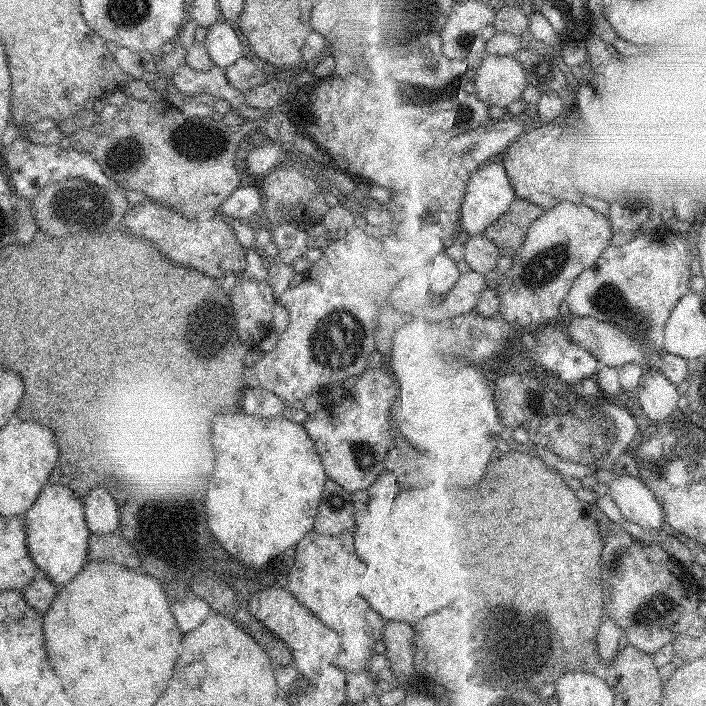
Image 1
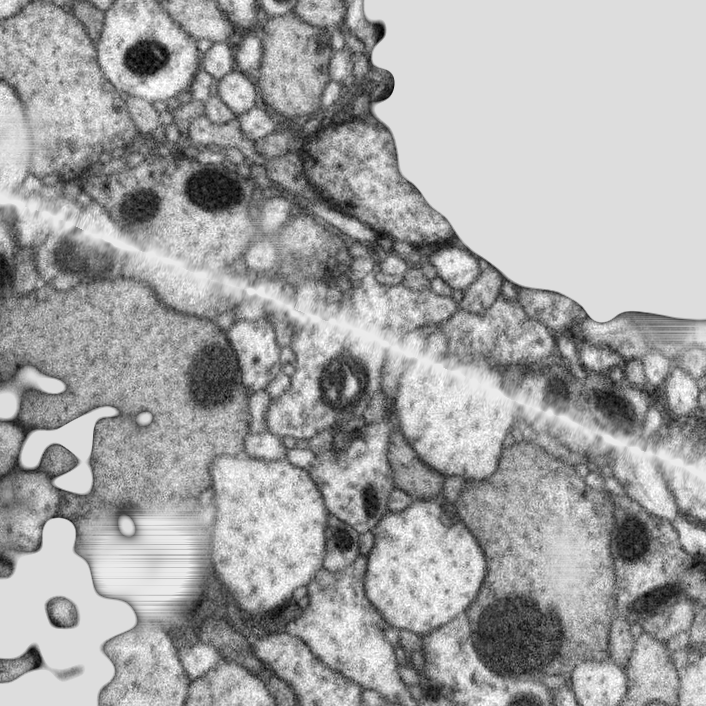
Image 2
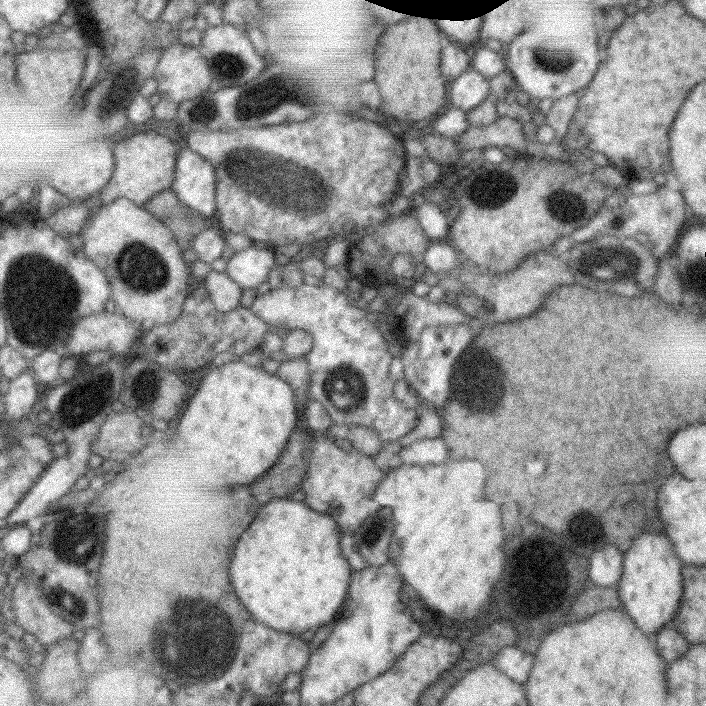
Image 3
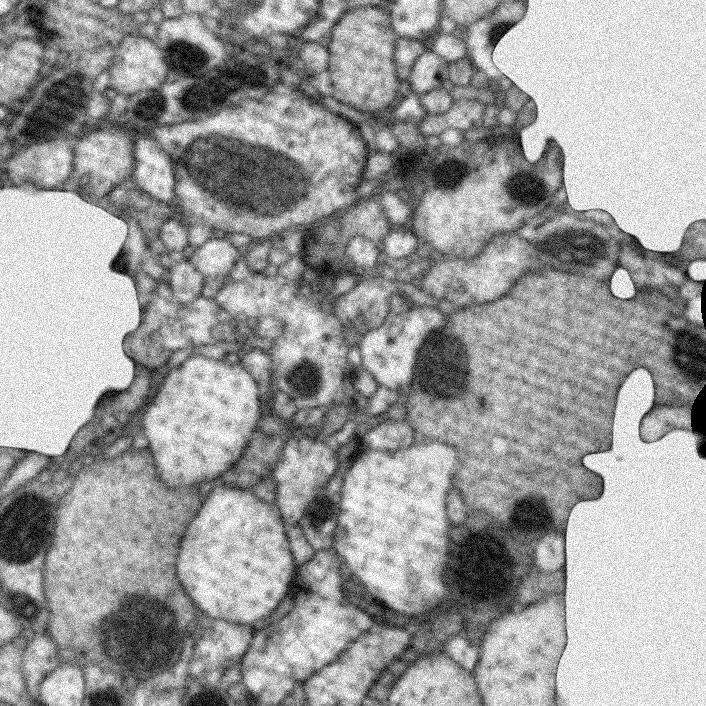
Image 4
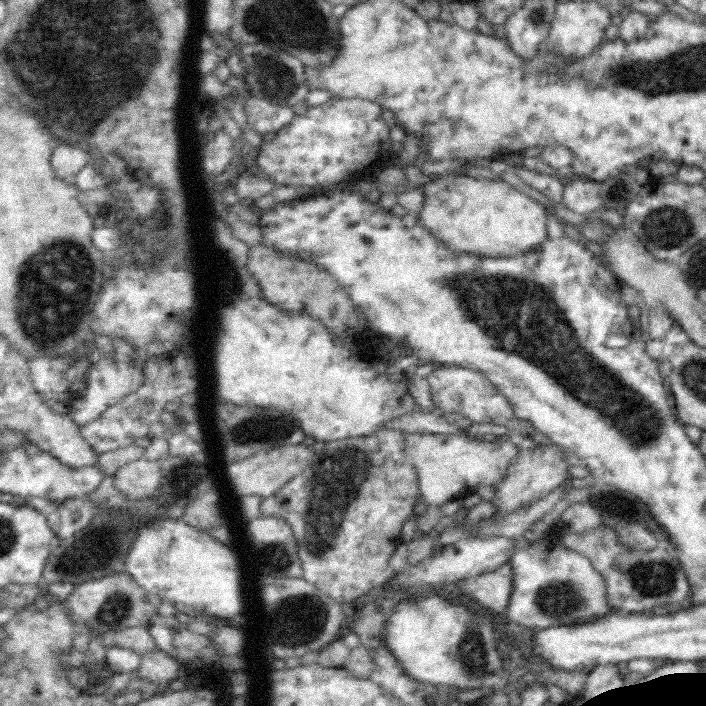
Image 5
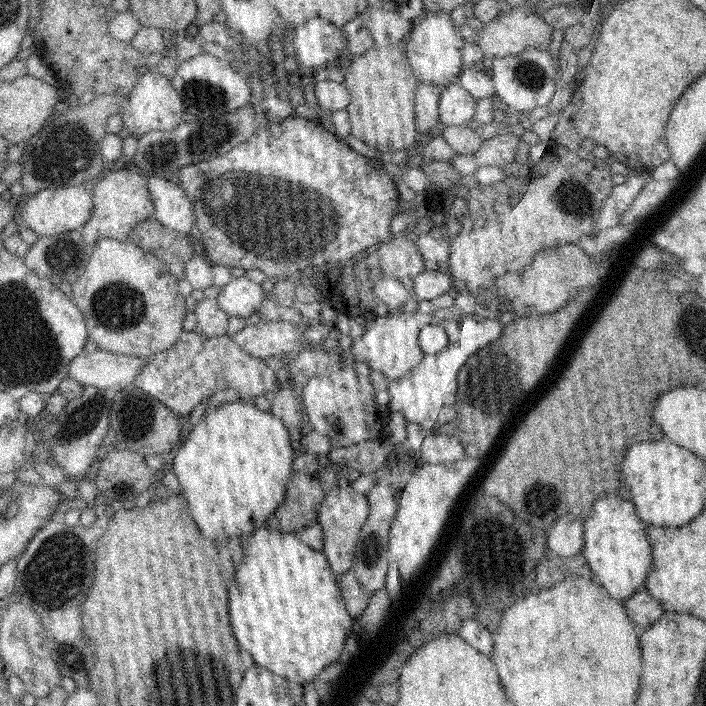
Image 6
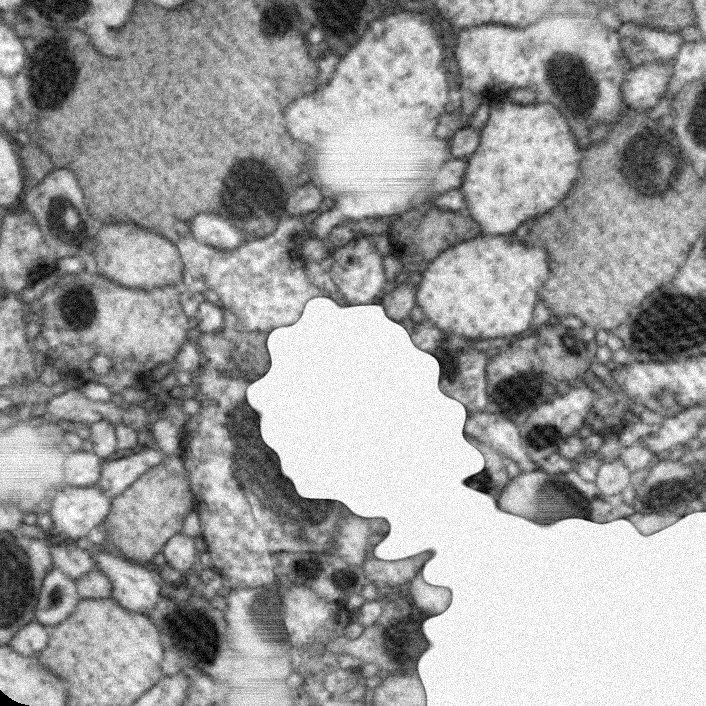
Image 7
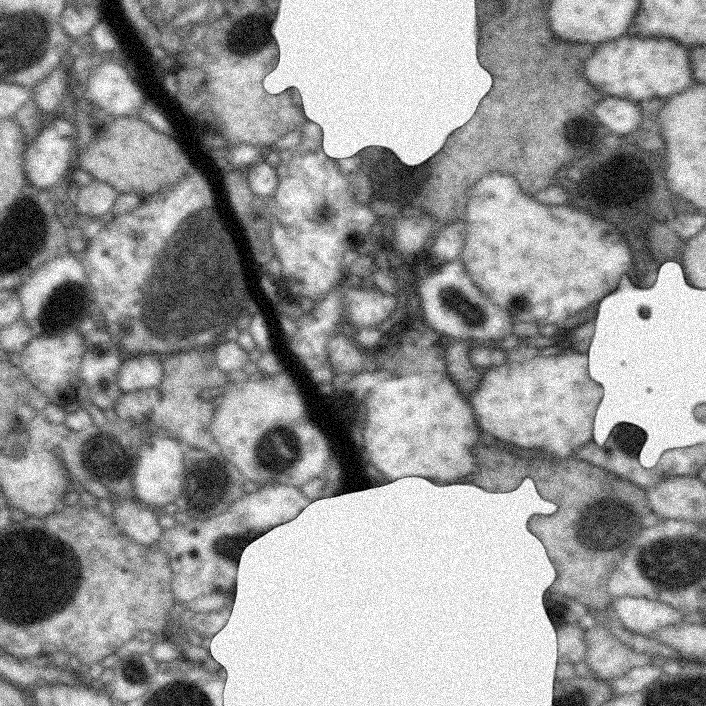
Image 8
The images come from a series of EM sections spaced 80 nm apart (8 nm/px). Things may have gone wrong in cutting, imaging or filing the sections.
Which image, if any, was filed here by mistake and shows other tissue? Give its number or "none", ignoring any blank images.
5

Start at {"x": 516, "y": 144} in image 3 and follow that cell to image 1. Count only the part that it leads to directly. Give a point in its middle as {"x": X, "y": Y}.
{"x": 188, "y": 82}

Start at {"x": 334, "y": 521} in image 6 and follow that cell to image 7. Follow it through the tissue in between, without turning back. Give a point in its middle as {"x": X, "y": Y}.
{"x": 450, "y": 176}

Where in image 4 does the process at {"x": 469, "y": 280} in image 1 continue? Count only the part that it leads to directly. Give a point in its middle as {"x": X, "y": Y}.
{"x": 186, "y": 284}

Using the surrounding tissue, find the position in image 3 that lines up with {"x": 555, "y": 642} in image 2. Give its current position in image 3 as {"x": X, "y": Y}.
{"x": 154, "y": 644}

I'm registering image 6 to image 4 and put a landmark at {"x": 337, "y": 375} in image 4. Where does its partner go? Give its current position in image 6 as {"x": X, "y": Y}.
{"x": 368, "y": 414}

